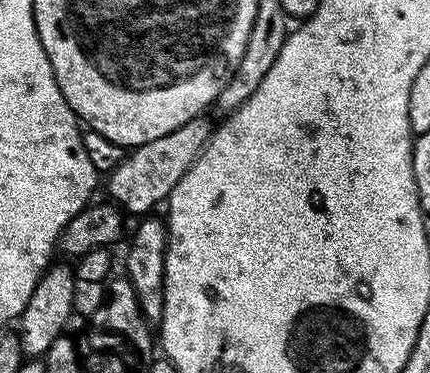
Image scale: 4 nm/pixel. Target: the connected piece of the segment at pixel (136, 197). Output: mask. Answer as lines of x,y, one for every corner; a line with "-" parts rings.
205,115
192,118
184,122
184,126
172,130
172,134
164,134
164,138
155,138
152,142
144,142
140,147
127,151
120,166
108,173
107,180
110,181
106,188
110,191
109,199
126,214
150,214
161,200
162,203
169,201
176,182
184,178
186,171
194,165
196,158
210,141
212,124
206,119

